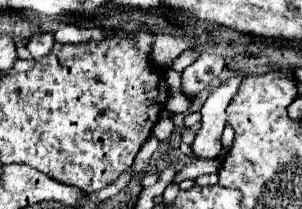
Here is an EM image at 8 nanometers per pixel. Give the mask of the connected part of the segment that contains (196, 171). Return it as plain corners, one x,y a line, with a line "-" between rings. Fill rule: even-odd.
194,160
190,164
186,164
174,178
176,184
180,184
182,180
186,178
192,178
196,180
198,176
204,176
204,174
216,174
220,168
220,162
218,160

